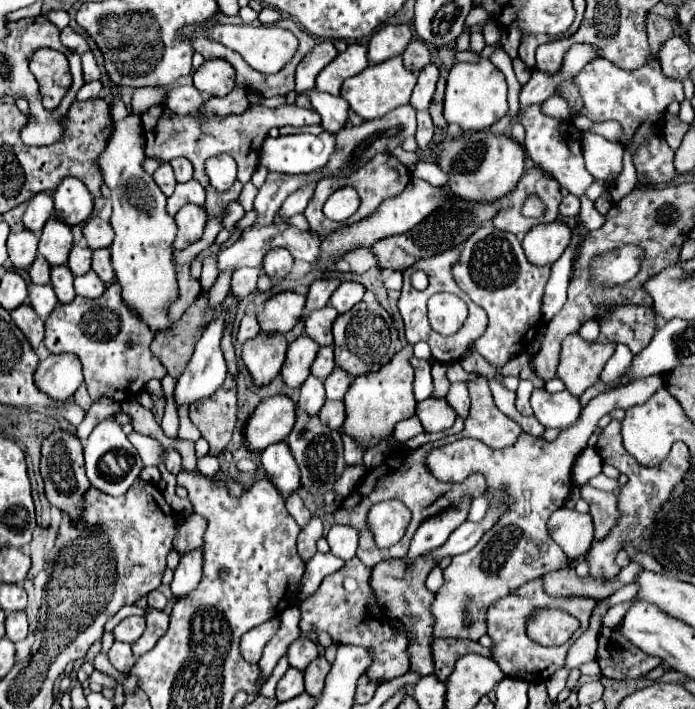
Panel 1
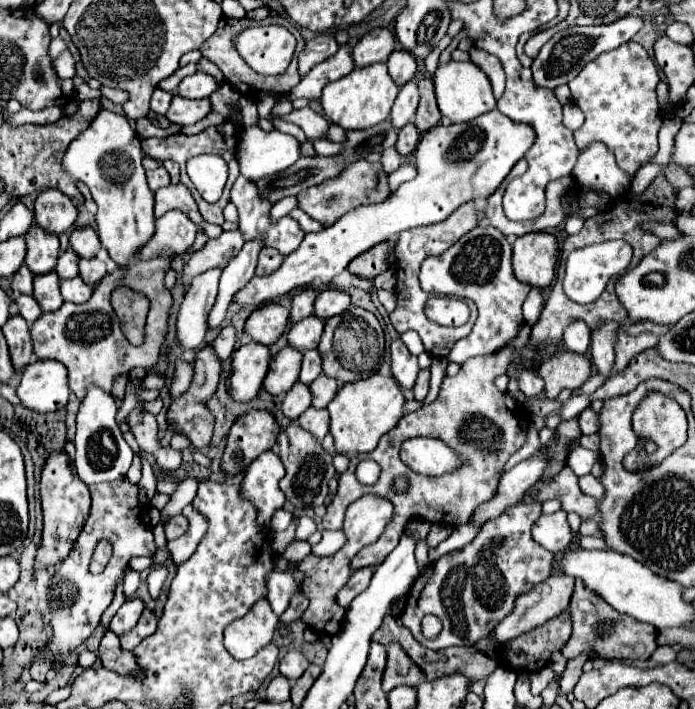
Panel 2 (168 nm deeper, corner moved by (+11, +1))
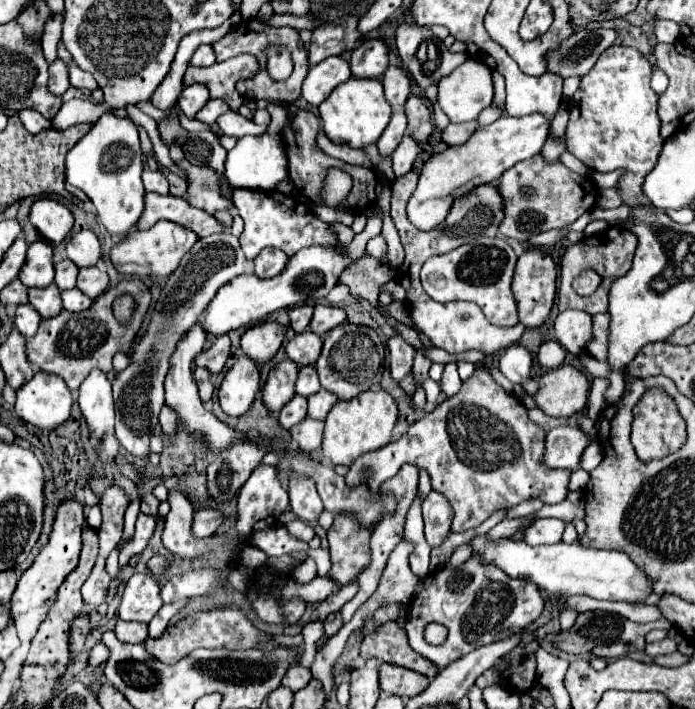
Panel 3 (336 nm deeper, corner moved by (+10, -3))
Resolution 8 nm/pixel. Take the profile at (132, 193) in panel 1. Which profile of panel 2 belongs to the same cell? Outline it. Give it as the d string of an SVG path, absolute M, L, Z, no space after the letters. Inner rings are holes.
M101 109L93 123L77 135L63 157L63 169L89 187L97 203L97 229L101 243L107 247L111 259L127 265L137 251L153 237L153 193L147 187L145 169L141 165L143 151L135 129L125 115Z

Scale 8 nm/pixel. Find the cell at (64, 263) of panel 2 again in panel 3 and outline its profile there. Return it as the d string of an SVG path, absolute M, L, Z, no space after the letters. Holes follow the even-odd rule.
M64 259L56 265L56 279L54 283L58 285L58 289L74 289L76 287L76 275L78 275L78 267L70 261Z

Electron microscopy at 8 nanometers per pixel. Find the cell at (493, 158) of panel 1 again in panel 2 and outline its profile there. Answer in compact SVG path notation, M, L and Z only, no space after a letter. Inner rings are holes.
M493 109L491 113L467 123L449 127L435 125L421 137L415 149L417 177L413 181L403 183L379 205L353 209L321 233L307 233L301 245L285 257L283 267L271 275L255 275L241 291L237 291L235 301L241 307L261 307L263 303L271 303L297 287L327 287L331 279L339 275L357 255L365 253L377 243L389 241L405 229L427 227L445 221L465 201L487 199L509 175L511 167L525 157L533 141L535 133L529 129L529 125L517 125L499 109Z

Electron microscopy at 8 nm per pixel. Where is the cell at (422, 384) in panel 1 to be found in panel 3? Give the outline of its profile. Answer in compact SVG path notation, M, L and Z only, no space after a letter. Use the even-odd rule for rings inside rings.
M398 335L388 339L388 351L390 351L390 373L396 381L402 381L412 371L416 351Z

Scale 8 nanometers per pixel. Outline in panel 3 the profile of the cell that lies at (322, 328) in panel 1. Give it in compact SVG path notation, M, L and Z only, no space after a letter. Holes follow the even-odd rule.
M306 329L304 333L298 333L292 341L286 343L286 355L298 365L316 363L320 349L322 349L322 337L310 329Z

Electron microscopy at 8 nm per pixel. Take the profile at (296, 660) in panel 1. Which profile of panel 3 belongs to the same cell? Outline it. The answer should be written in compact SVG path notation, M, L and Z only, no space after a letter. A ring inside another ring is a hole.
M294 665L294 667L290 667L290 671L286 671L286 675L282 679L282 685L290 687L292 691L298 691L298 689L306 687L310 679L312 679L310 669L306 669L302 665Z

